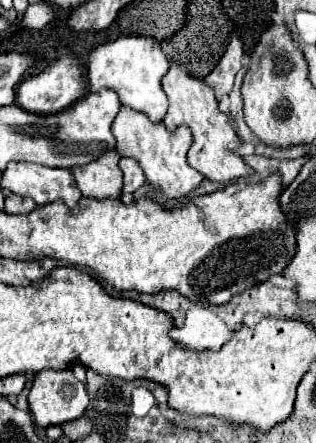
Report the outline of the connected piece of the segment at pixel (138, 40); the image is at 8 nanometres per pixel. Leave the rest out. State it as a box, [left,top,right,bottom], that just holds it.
[86,36,168,122]

